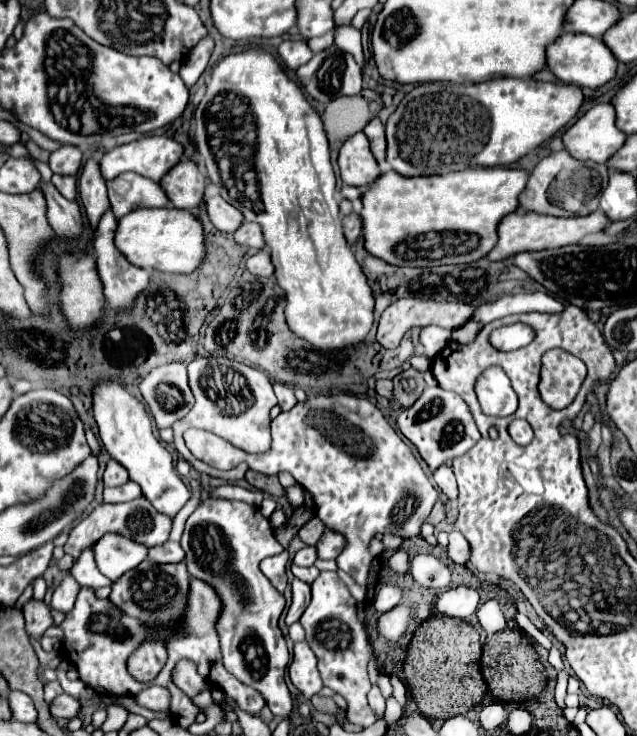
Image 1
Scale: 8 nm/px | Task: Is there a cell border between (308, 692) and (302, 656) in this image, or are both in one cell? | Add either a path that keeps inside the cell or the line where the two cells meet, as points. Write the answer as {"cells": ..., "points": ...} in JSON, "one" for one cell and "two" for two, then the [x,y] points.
{"cells":"one","points":[[307,689]]}

